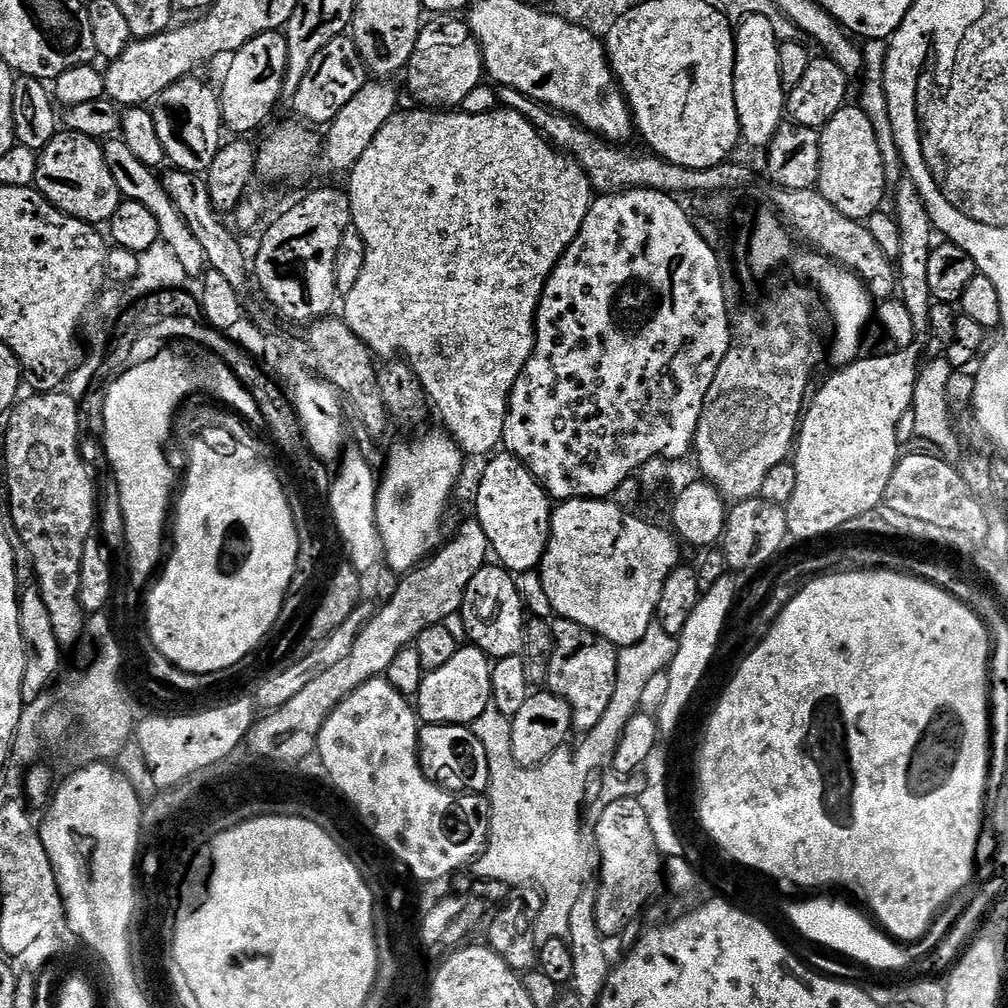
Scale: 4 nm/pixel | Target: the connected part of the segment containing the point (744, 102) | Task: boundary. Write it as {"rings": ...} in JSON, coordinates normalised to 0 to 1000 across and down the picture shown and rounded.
{"rings":[[[738,18],[735,24],[729,25],[730,61],[728,62],[728,101],[732,105],[732,121],[734,122],[734,138],[746,147],[761,148],[766,142],[768,133],[780,119],[780,89],[776,85],[776,73],[772,69],[772,50],[775,41],[770,40],[771,25],[763,20],[751,22],[746,18]]]}

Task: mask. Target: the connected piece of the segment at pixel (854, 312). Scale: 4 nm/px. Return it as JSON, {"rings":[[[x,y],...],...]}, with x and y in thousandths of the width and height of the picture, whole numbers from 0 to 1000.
{"rings":[[[807,253],[800,255],[798,258],[798,274],[803,278],[801,281],[812,291],[815,302],[821,305],[822,312],[825,313],[823,357],[826,357],[829,363],[843,361],[854,352],[853,340],[857,337],[857,328],[860,327],[861,320],[863,322],[866,320],[866,294],[857,279],[850,275],[848,271],[834,265],[828,259],[821,257],[820,254]]]}

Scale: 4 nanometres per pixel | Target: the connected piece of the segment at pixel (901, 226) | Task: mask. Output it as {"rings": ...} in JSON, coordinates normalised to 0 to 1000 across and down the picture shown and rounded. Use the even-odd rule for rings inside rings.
{"rings":[[[897,177],[888,184],[889,208],[887,215],[891,228],[894,230],[894,250],[891,257],[891,290],[895,295],[899,308],[903,308],[903,315],[907,315],[907,327],[910,331],[917,331],[921,320],[925,317],[927,299],[923,292],[922,265],[923,252],[927,245],[927,227],[925,217],[919,208],[919,200],[907,185],[907,181]]]}

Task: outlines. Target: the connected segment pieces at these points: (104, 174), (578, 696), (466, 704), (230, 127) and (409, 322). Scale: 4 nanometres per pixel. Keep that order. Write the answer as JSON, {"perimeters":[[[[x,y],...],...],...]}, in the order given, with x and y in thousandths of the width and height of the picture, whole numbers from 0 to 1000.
{"perimeters":[[[[66,129],[57,130],[55,137],[41,148],[34,185],[60,210],[96,224],[102,223],[102,218],[110,219],[121,201],[117,181],[105,163],[102,142]]],[[[547,616],[548,652],[544,654],[543,686],[556,690],[567,702],[567,722],[580,728],[591,720],[610,687],[613,643],[573,617]]],[[[471,641],[453,642],[444,657],[435,665],[421,668],[421,676],[411,691],[411,701],[421,718],[459,718],[467,720],[488,695],[489,656]]],[[[281,31],[260,33],[230,53],[226,61],[222,84],[216,87],[222,126],[230,133],[250,133],[246,131],[265,121],[266,114],[273,109],[274,102],[279,102],[282,94],[286,37]]],[[[497,106],[486,113],[462,113],[459,109],[394,110],[375,129],[371,141],[363,145],[359,157],[344,172],[343,189],[347,196],[349,225],[359,232],[363,244],[363,260],[359,273],[351,280],[351,288],[340,295],[339,316],[355,331],[355,335],[374,354],[389,355],[396,351],[413,367],[413,375],[419,379],[426,398],[437,408],[443,428],[456,441],[461,453],[491,449],[497,443],[504,410],[504,397],[508,393],[510,379],[532,348],[532,309],[540,291],[542,280],[552,266],[558,252],[569,240],[577,220],[589,197],[587,182],[566,155],[551,148],[522,116],[507,107]]]]}

